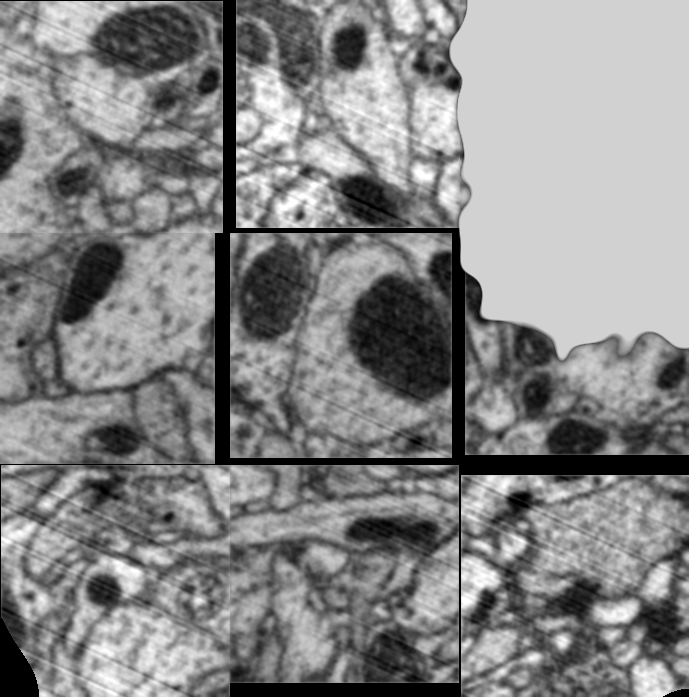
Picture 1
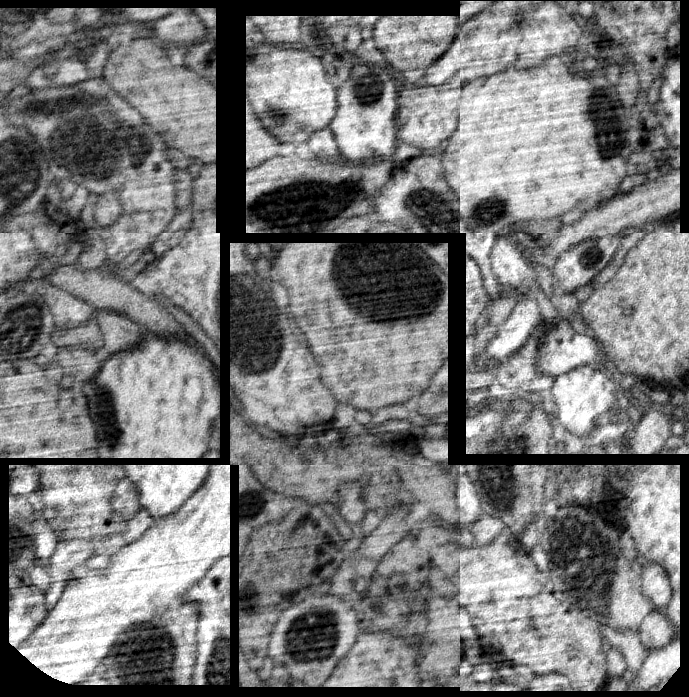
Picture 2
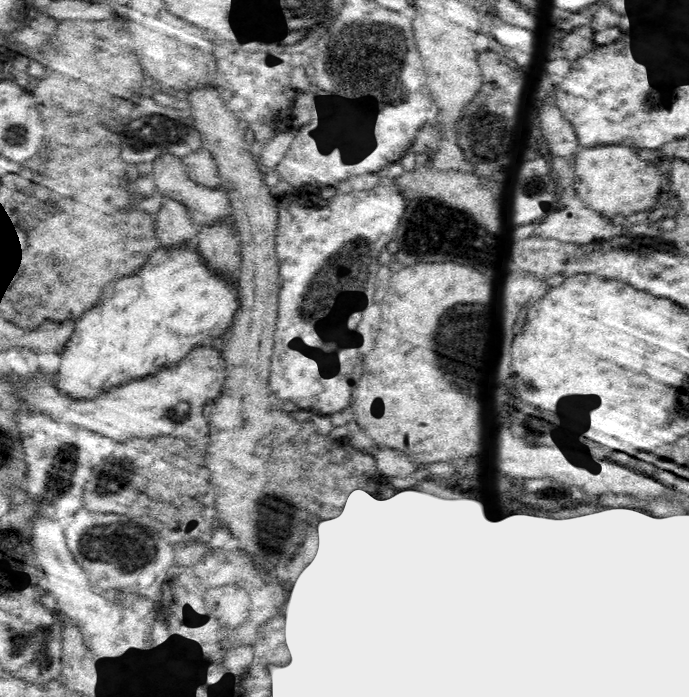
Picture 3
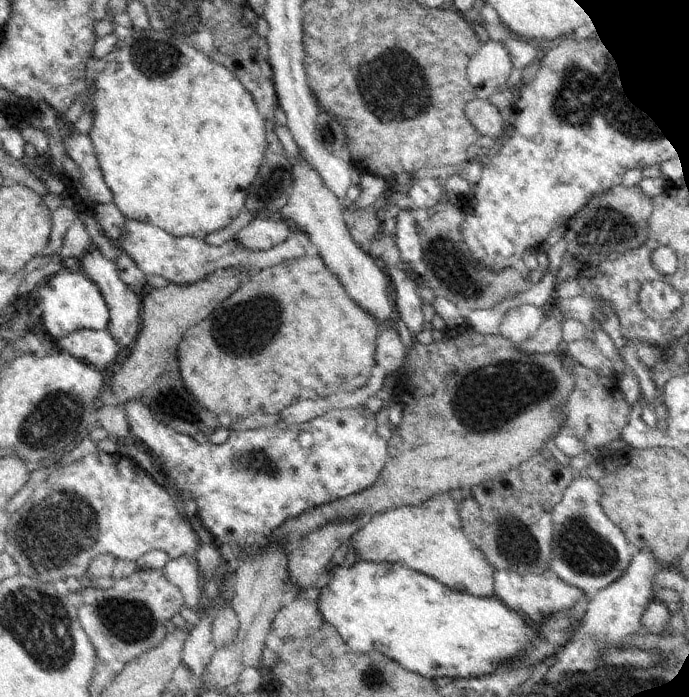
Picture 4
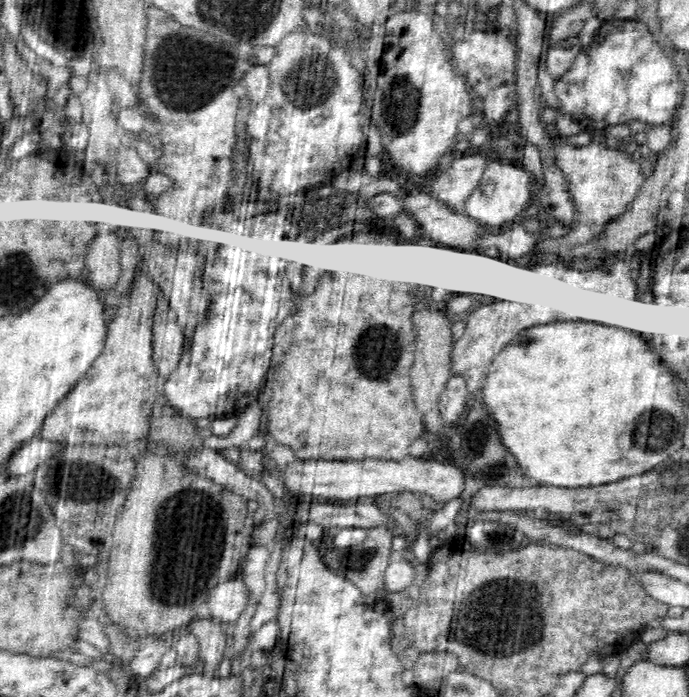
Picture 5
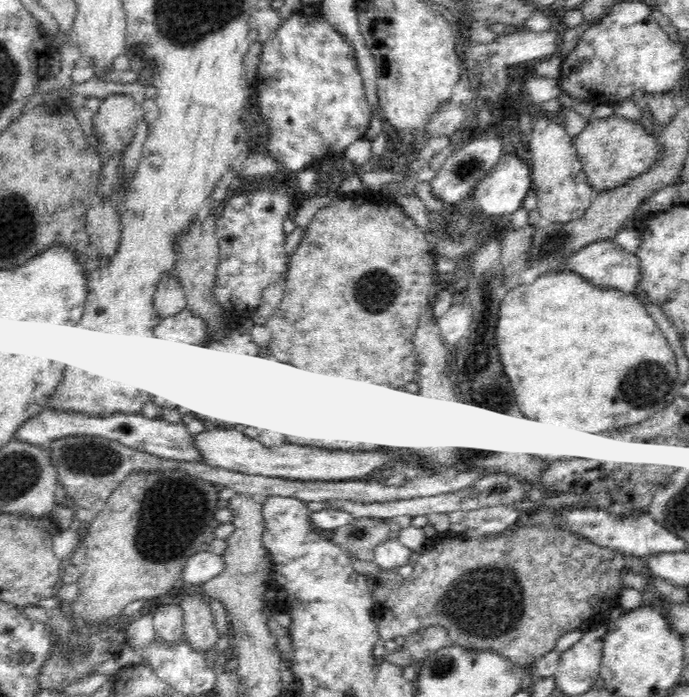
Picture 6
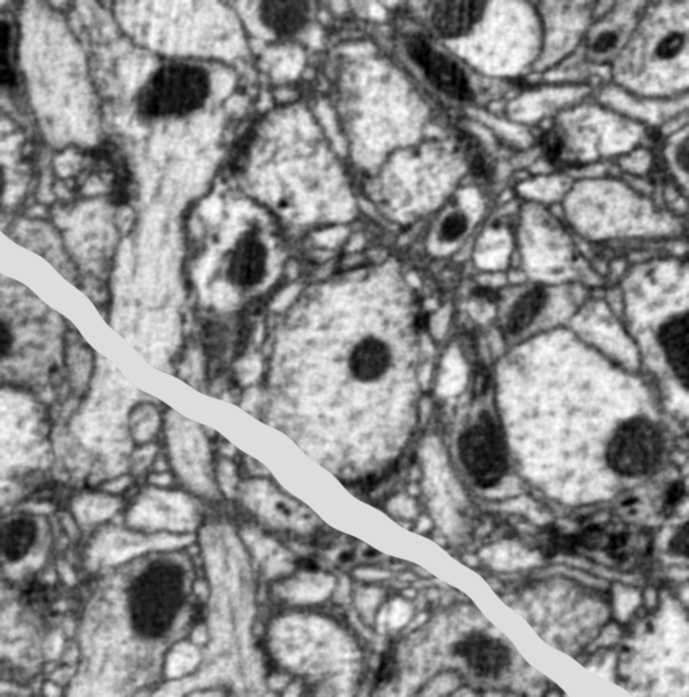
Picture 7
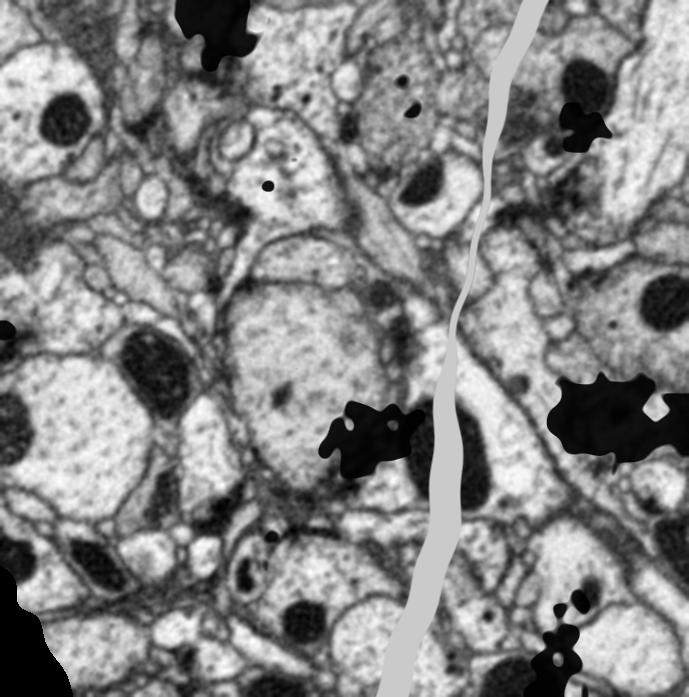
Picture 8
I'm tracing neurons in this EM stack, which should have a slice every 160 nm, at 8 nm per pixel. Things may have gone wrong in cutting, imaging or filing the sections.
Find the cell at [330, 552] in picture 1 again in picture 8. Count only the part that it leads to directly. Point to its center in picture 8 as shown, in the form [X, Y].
[347, 81]

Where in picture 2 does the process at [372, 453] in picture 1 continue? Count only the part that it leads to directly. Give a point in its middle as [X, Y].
[511, 337]

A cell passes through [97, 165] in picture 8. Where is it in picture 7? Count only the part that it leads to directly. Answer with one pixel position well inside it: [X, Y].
[445, 684]

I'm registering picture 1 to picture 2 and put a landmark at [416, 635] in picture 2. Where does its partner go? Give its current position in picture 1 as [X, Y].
[188, 646]

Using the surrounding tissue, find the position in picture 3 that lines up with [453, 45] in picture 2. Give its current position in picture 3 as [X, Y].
[624, 217]

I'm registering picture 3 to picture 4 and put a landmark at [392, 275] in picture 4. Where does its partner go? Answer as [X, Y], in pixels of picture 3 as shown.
[451, 490]

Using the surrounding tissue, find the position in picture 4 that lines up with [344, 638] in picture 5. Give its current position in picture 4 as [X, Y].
[502, 207]

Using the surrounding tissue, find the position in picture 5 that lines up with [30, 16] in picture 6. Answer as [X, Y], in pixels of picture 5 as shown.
[25, 71]

